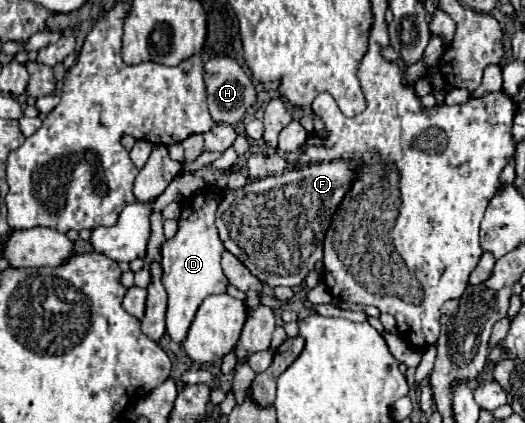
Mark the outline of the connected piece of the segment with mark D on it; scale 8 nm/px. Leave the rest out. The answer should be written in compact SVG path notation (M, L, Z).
M203 192L191 196L191 200L181 202L179 230L175 238L167 240L161 248L161 282L167 290L167 334L173 342L183 342L187 338L189 326L195 318L199 304L211 294L223 294L227 288L227 278L221 270L223 244L215 228L215 212L219 204L219 192Z

